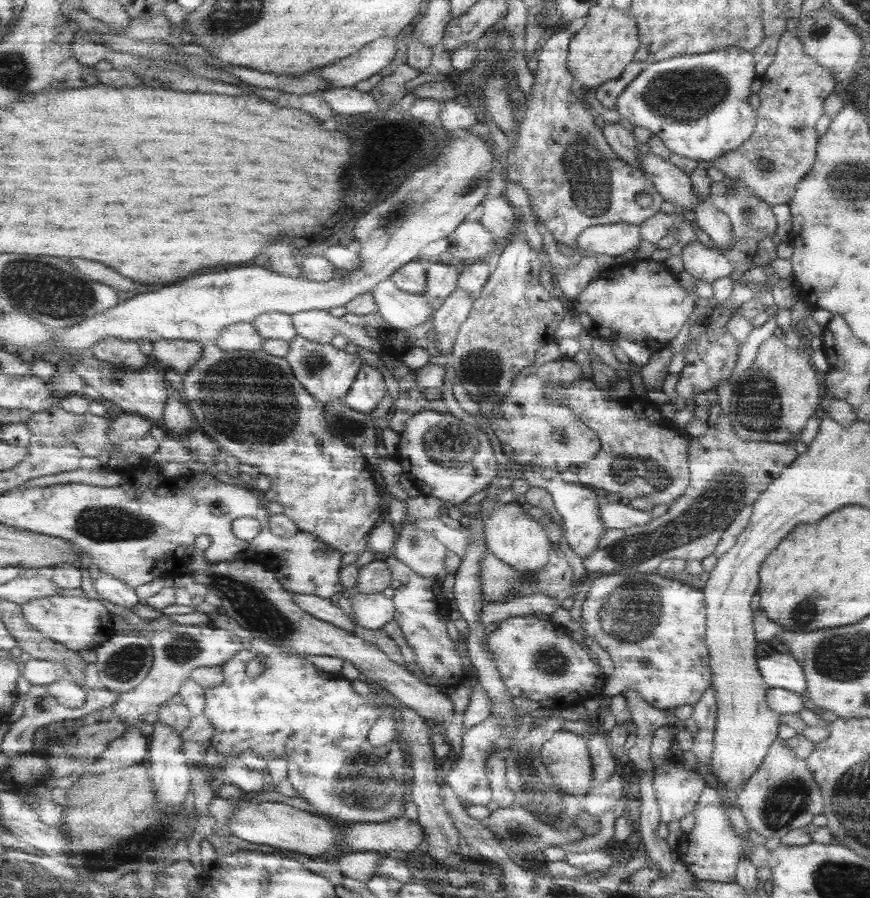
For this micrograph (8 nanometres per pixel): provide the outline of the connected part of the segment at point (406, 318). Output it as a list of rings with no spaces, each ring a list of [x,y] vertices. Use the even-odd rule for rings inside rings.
[[[393,277],[372,290],[379,313],[396,330],[411,330],[433,320],[435,308],[426,295],[402,290]]]

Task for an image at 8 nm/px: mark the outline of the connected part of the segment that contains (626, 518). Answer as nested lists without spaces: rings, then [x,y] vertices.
[[[605,498],[599,500],[598,512],[604,528],[610,530],[642,526],[654,518],[650,512],[634,509],[628,502],[612,504]]]

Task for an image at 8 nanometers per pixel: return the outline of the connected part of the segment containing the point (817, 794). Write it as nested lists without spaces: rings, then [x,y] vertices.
[[[777,738],[770,745],[761,765],[746,781],[743,789],[735,794],[749,830],[767,839],[781,838],[795,828],[812,823],[812,818],[817,814],[824,814],[823,798],[807,762],[796,757],[794,751],[784,743]]]

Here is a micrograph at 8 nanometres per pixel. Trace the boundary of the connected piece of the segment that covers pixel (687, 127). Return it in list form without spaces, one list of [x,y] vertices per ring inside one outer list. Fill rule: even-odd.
[[[738,48],[716,50],[708,54],[678,55],[649,62],[616,99],[616,112],[634,127],[649,130],[662,140],[670,152],[696,161],[712,161],[742,146],[754,134],[756,111],[749,102],[750,85],[755,74],[753,54]]]

